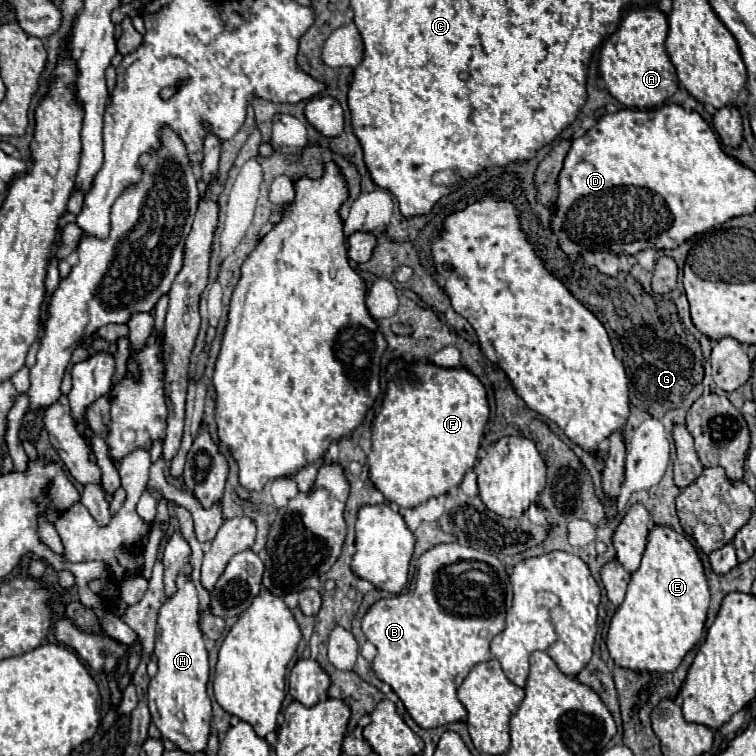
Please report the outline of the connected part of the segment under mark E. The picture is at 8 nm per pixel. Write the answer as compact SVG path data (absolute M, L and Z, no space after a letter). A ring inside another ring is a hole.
M656 525L648 533L646 551L642 555L638 571L632 573L632 579L628 583L626 599L616 609L610 629L608 629L608 651L616 665L634 669L634 671L674 671L684 655L698 643L698 639L704 633L704 621L706 611L710 605L710 593L708 583L704 575L702 561L696 553L696 547L680 533L670 529L668 525Z

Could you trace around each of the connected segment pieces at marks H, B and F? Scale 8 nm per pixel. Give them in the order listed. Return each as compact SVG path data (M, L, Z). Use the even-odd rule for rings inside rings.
M178 575L176 593L166 599L158 613L156 625L156 659L158 673L148 685L148 705L152 721L160 729L164 739L176 743L182 751L204 751L210 735L212 707L206 695L206 683L210 677L208 651L200 629L200 605L194 583L186 575ZM176 711L184 713L184 721L176 719Z
M442 543L428 549L418 557L416 567L418 575L414 589L408 589L406 593L400 593L392 599L376 601L362 619L362 631L366 639L378 649L378 655L372 661L376 677L396 691L406 711L420 727L432 729L466 719L466 709L458 701L456 689L474 665L492 659L490 641L506 627L504 595L508 573L498 557L472 547L462 547L458 543Z
M402 357L388 363L386 385L382 409L372 425L372 453L368 455L370 481L388 501L400 507L416 507L430 497L444 495L452 487L458 487L466 471L474 467L490 415L486 389L480 379L464 367L446 369L430 361L404 361Z

